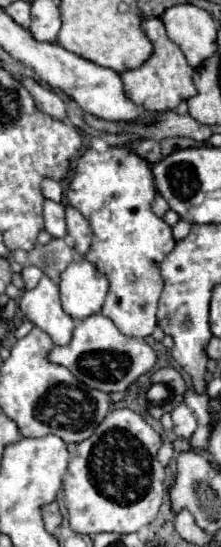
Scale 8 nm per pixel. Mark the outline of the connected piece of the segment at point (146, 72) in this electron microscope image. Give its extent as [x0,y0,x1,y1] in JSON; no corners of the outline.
[120,17,196,113]

